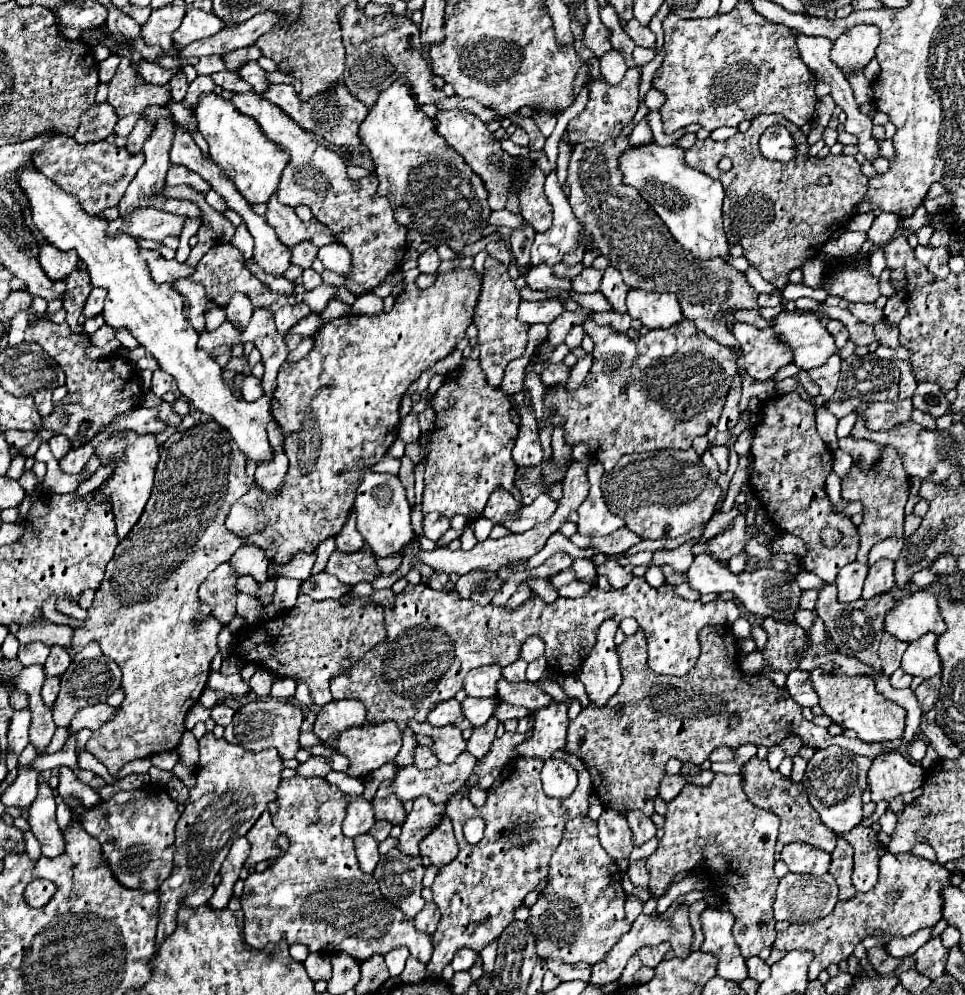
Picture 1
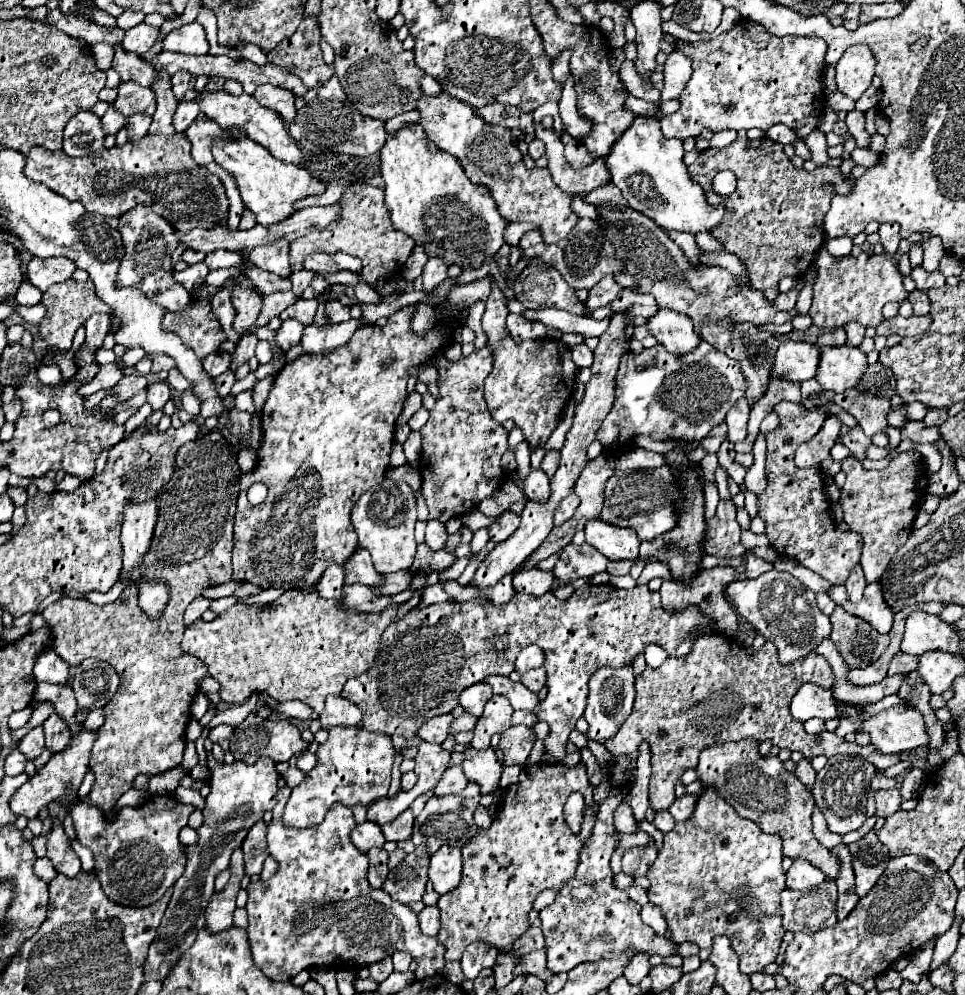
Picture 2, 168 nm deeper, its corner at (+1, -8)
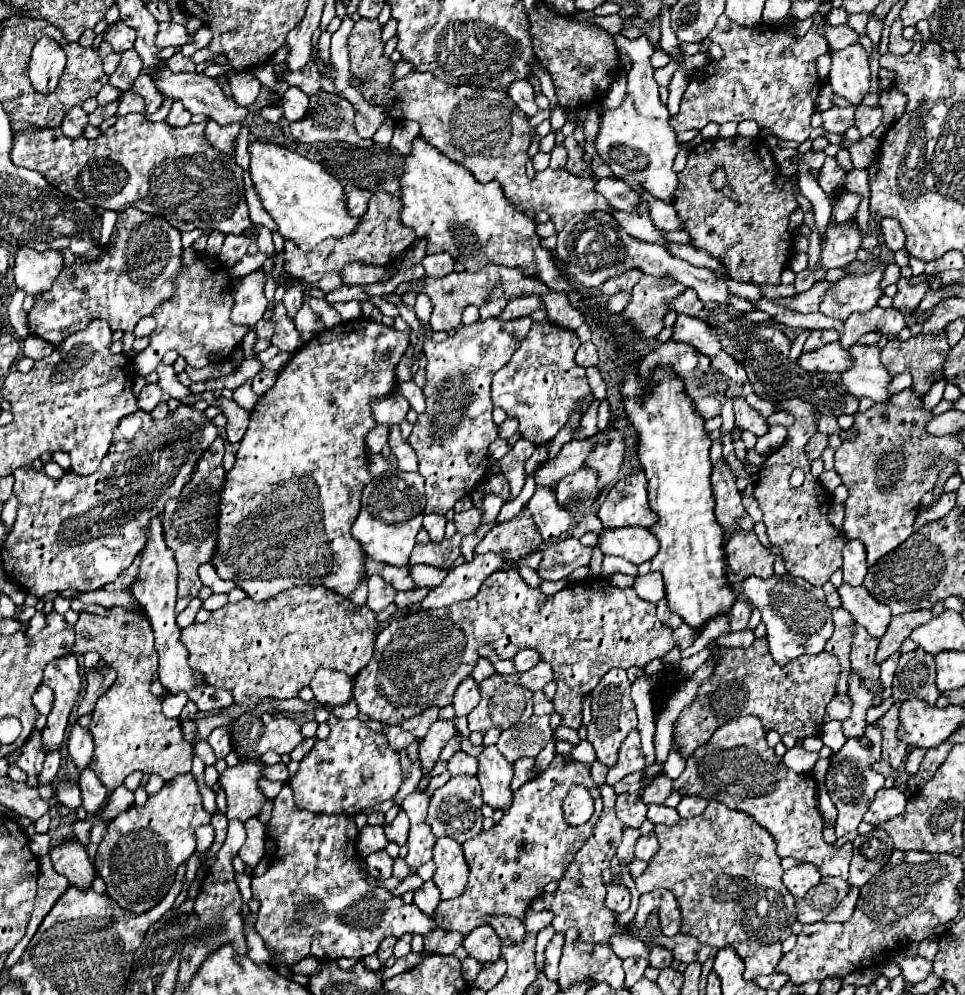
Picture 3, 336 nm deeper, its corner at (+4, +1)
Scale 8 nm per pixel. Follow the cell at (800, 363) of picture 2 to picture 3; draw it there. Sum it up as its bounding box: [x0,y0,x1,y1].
[797,341,851,373]

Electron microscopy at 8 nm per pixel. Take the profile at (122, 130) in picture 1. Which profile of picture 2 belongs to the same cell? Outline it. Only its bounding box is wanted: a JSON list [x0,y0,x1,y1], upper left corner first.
[102,106,126,134]

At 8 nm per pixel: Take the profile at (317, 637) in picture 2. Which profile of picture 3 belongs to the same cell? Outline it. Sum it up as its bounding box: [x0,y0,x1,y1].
[181,585,379,707]

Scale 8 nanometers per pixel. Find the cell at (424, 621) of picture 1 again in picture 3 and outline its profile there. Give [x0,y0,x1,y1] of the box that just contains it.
[351,567,675,729]

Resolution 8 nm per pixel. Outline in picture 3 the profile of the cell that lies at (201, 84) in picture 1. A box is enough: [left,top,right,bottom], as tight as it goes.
[165,101,191,127]

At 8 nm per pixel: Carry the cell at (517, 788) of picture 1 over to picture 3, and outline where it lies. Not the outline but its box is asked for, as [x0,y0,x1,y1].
[433,755,601,935]

